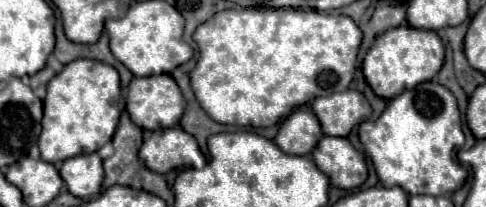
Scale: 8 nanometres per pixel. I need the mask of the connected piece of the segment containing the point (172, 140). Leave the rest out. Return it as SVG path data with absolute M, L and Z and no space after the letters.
M180 126L166 130L144 131L140 160L154 172L166 174L176 168L202 168L206 156L196 138Z

